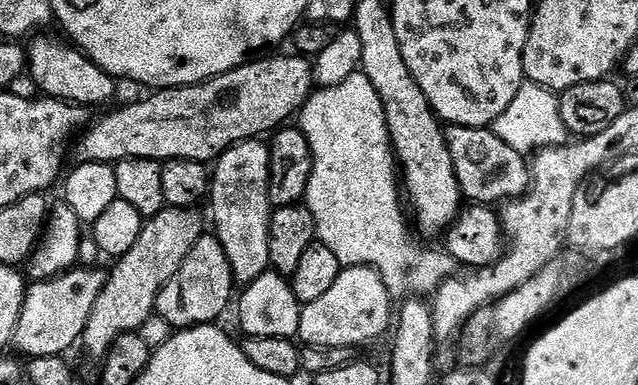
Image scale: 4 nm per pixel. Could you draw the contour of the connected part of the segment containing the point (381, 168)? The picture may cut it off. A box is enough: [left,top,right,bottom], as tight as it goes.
[298,71,461,302]

